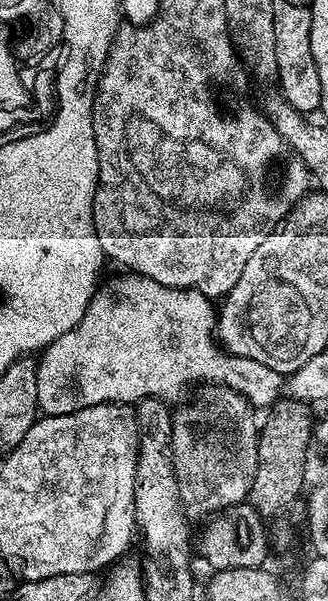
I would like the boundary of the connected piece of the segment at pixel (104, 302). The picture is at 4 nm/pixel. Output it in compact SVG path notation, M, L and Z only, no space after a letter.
M122 272L119 278L114 278L107 284L106 290L104 290L104 288L99 289L88 304L88 308L84 312L80 324L76 324L76 328L72 328L72 332L64 332L64 336L52 340L52 344L48 344L45 350L41 351L40 357L37 359L36 363L36 396L38 397L38 409L46 416L64 416L68 412L76 412L80 408L88 408L96 404L104 404L105 402L134 404L143 398L171 400L170 398L176 397L193 378L203 378L206 384L221 384L231 387L237 390L239 394L243 394L243 396L246 397L246 401L254 408L259 408L258 406L269 408L283 397L283 375L277 374L272 368L268 368L256 360L238 358L235 354L226 353L216 341L216 306L211 299L206 298L203 294L195 290L181 290L180 288L168 288L164 284L156 284L156 280L148 280L142 274L133 272Z

